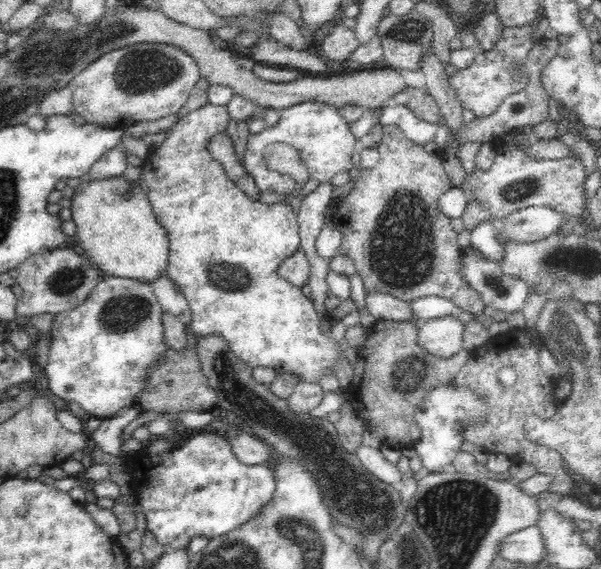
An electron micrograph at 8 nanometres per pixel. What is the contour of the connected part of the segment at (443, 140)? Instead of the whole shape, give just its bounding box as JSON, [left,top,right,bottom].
[378,105,451,153]

